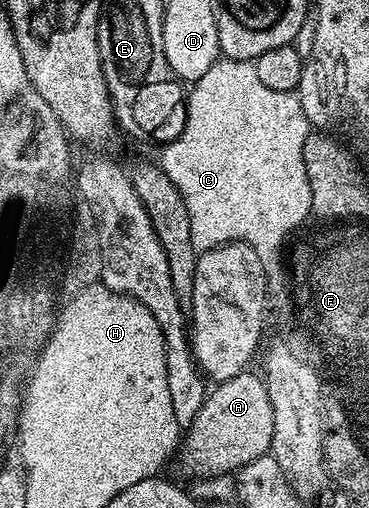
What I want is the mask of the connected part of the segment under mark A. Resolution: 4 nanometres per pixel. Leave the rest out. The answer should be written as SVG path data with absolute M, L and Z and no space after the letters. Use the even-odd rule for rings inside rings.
M252 373L239 374L207 391L202 408L198 408L198 416L194 416L178 447L180 466L186 473L196 474L192 476L197 479L228 476L251 467L271 451L274 408L263 377Z

